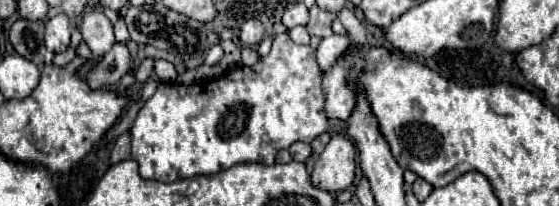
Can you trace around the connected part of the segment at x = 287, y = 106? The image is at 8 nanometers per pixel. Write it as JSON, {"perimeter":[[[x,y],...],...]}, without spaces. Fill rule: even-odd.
{"perimeter":[[[280,33],[274,35],[270,53],[260,57],[260,61],[252,67],[238,67],[224,77],[206,83],[160,83],[156,93],[140,109],[130,129],[132,159],[138,161],[140,175],[144,179],[164,183],[194,175],[212,175],[238,163],[272,165],[280,149],[288,149],[294,141],[312,141],[328,131],[322,75],[324,73],[316,63],[316,51],[310,45],[296,45],[288,33]]]}

